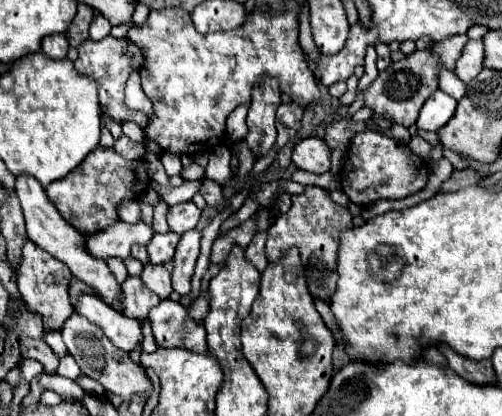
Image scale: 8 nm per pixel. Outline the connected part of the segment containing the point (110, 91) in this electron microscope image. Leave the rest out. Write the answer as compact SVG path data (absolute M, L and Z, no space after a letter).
M107 35L101 41L89 39L87 43L81 43L77 47L77 51L79 51L79 59L75 61L75 69L77 69L77 73L89 75L89 77L93 77L99 83L99 105L103 107L105 115L109 115L115 123L133 121L139 127L145 127L149 123L147 115L127 109L125 93L123 93L125 81L129 79L131 71L133 69L141 69L141 65L143 65L143 53L139 51L139 47L131 45L129 39L113 39L111 35Z

